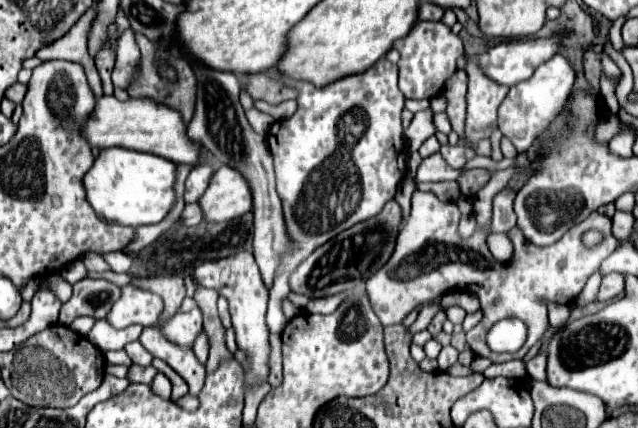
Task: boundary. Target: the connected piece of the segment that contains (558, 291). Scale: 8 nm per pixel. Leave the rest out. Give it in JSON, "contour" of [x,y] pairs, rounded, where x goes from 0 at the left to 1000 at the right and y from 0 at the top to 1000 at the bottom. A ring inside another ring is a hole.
{"contour":[[[652,442],[646,456],[646,493],[627,535],[621,582],[608,614],[577,652],[574,680],[583,722],[599,750],[599,759],[630,755],[630,745],[646,722],[668,708],[671,699],[680,699],[683,689],[696,689],[712,675],[746,685],[755,717],[755,745],[730,778],[730,797],[746,829],[765,834],[774,848],[818,839],[831,820],[831,811],[840,806],[862,769],[853,703],[893,708],[897,699],[903,699],[922,647],[940,624],[940,614],[953,596],[972,577],[972,563],[958,549],[959,512],[931,493],[922,512],[915,512],[906,530],[893,535],[868,572],[840,577],[834,568],[818,568],[821,577],[809,582],[821,586],[806,586],[803,605],[793,619],[777,610],[771,591],[759,582],[759,563],[765,549],[752,544],[752,535],[737,558],[721,558],[715,507],[721,507],[721,493],[712,474],[696,474],[680,451],[665,451]],[[922,535],[944,540],[947,563],[934,582],[918,582],[909,563],[909,619],[903,629],[903,544],[915,544]],[[793,741],[809,741],[821,750],[828,764],[828,792],[815,820],[803,829],[781,829],[765,815],[762,778],[777,750]]]}

